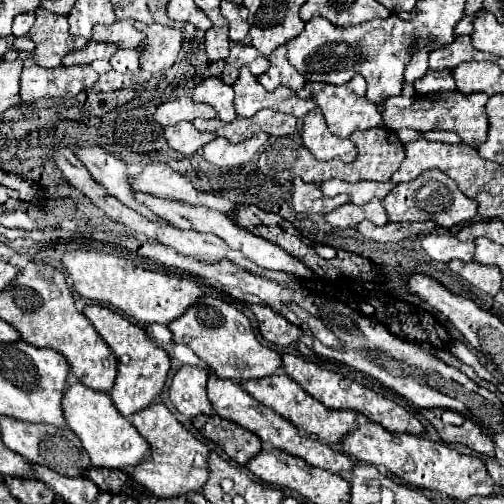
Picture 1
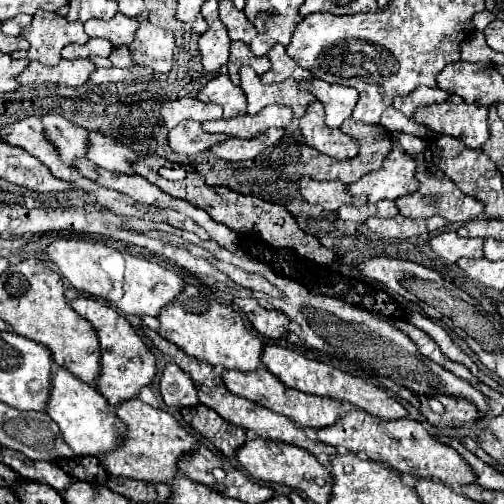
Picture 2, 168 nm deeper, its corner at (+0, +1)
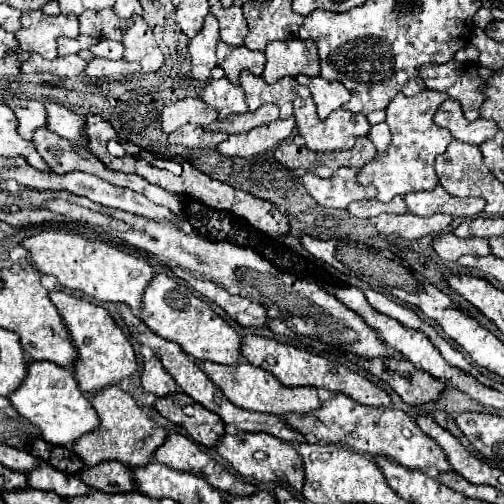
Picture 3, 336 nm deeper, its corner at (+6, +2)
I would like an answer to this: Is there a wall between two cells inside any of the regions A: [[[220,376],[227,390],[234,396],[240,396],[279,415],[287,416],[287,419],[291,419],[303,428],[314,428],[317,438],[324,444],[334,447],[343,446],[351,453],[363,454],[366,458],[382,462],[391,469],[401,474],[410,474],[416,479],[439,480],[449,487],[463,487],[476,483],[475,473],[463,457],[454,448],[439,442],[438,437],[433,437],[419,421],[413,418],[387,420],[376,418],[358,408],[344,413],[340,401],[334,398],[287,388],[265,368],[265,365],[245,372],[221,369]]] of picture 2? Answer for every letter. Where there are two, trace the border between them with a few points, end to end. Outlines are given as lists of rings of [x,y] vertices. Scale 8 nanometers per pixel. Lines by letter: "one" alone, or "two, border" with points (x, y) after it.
A: two, border (343, 412), (333, 423), (316, 430)

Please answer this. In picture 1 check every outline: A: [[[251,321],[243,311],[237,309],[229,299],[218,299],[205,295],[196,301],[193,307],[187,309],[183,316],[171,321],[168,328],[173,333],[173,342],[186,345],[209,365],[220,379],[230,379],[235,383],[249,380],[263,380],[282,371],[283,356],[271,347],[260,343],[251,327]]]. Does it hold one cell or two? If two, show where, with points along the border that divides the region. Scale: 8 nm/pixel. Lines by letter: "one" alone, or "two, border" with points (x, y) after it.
A: one

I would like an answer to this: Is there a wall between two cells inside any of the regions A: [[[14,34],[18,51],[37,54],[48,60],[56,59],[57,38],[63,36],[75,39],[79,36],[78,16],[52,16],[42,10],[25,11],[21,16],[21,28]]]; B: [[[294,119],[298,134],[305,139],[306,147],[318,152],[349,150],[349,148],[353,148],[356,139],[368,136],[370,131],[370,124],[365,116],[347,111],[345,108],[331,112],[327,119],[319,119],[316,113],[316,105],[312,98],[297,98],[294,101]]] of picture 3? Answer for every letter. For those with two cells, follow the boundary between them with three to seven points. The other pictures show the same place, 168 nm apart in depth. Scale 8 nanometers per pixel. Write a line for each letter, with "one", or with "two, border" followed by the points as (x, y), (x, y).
A: one
B: one

